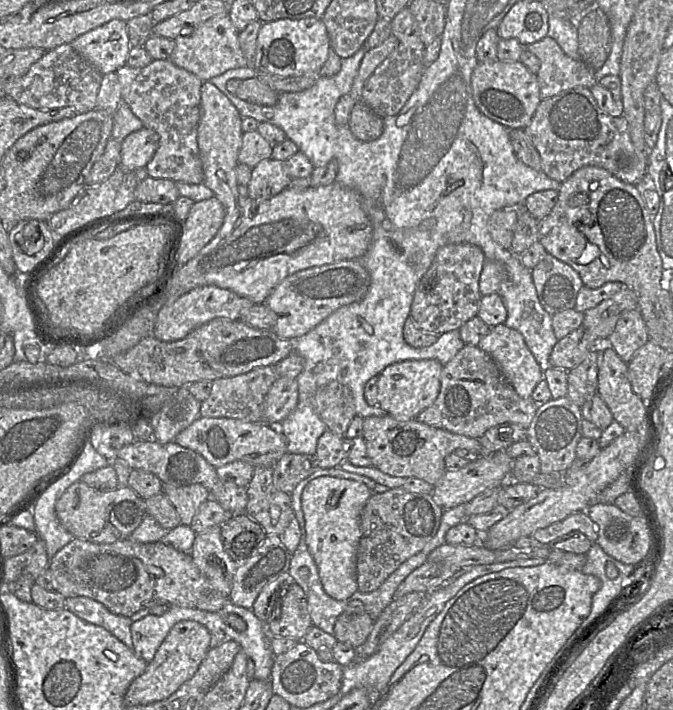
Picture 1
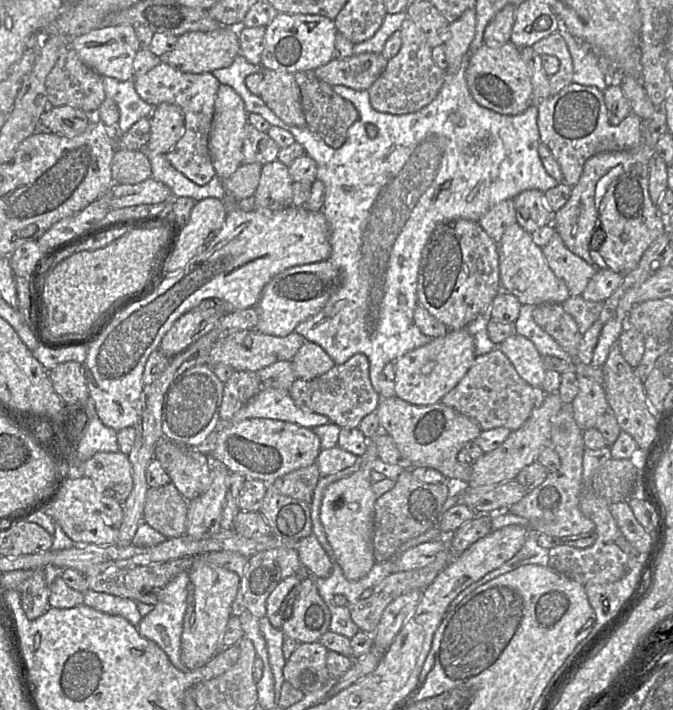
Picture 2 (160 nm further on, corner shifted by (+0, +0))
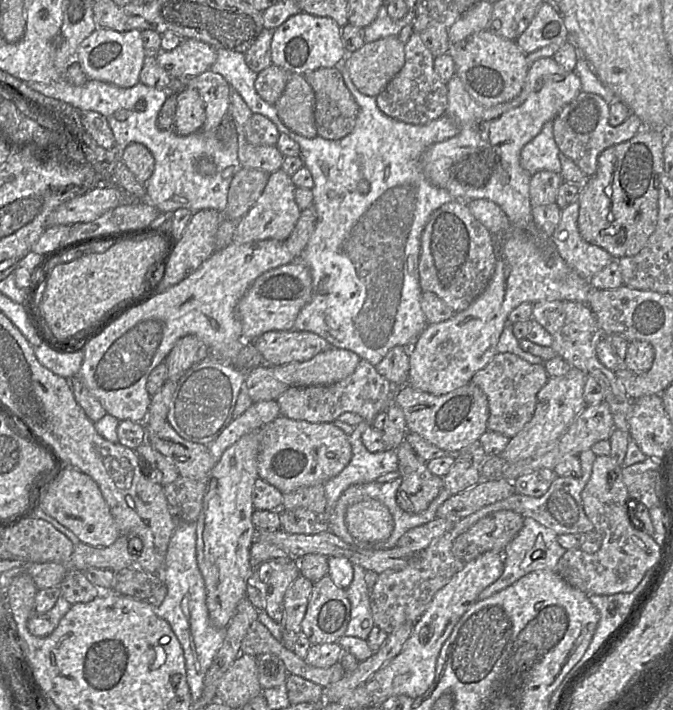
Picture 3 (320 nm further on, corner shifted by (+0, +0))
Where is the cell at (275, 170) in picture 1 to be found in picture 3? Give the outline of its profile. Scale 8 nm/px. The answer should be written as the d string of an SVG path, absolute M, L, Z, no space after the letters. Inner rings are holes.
M283 169L272 172L261 196L254 206L237 222L234 242L248 243L267 239L286 241L301 214L301 210L295 201L296 188L291 176Z

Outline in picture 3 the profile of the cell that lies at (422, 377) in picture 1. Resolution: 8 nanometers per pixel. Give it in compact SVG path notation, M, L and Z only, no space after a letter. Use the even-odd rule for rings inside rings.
M533 220L527 226L510 225L492 235L496 266L494 274L482 294L464 311L437 324L428 324L409 349L408 385L441 396L468 384L472 377L483 369L498 353L497 345L507 323L509 314L521 303L531 304L542 301L574 301L587 305L591 289L590 281L582 278L570 268L559 255L551 238L540 231Z

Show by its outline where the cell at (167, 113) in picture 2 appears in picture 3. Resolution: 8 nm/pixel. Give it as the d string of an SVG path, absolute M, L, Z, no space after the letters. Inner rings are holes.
M184 88L177 95L174 130L180 135L199 131L206 119L205 104L194 88Z

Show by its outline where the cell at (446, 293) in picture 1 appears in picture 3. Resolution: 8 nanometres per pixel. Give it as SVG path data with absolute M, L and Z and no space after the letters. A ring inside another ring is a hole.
M454 199L432 213L421 235L418 271L419 284L423 292L436 294L455 313L464 311L486 289L494 274L495 266L492 234L473 216L466 202Z

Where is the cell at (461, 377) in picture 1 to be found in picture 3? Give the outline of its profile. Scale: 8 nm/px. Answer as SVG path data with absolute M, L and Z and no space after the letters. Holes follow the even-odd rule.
M497 353L470 381L479 387L487 397L488 430L509 438L519 433L533 417L537 393L548 379L549 376L543 364L531 364L512 353Z

